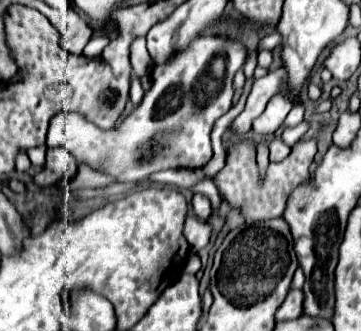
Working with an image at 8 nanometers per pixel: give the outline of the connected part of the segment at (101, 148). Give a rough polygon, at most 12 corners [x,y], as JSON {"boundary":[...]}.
{"boundary":[[200,36],[154,66],[110,132],[50,120],[62,146],[118,184],[204,168],[232,108],[238,42]]}

